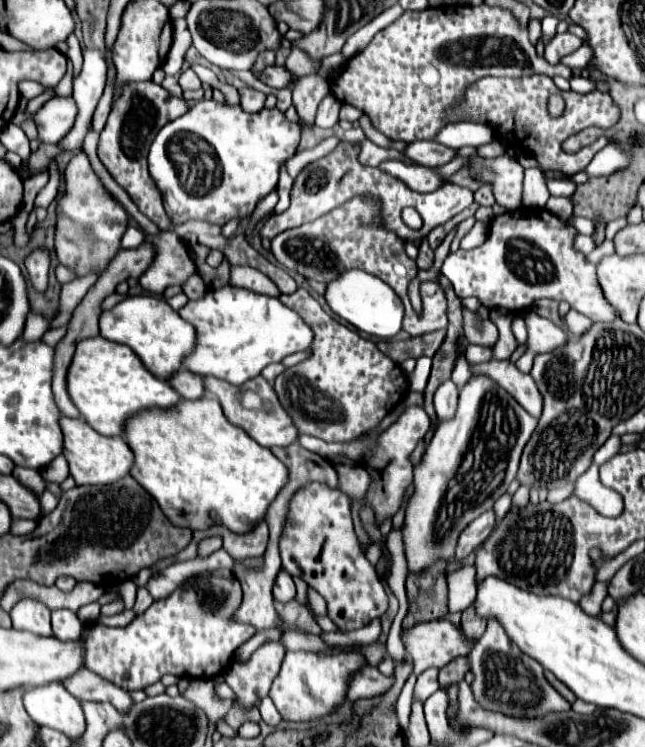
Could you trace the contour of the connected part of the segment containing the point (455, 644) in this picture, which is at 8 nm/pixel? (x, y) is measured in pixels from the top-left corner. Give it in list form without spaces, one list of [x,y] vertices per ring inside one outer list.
[[[448,619],[420,623],[402,633],[406,653],[414,659],[414,673],[420,675],[430,667],[444,667],[456,657],[464,657],[472,651],[476,639],[470,639],[462,627],[456,627]]]

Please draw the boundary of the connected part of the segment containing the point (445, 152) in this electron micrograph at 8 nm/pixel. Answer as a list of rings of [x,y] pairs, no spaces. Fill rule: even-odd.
[[[414,141],[406,145],[404,155],[418,165],[446,165],[450,159],[454,159],[454,149],[434,141]]]

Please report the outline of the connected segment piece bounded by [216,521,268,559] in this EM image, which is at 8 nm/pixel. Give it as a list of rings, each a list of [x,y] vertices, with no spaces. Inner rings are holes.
[[[264,521],[256,525],[256,529],[252,529],[252,533],[246,533],[244,537],[236,537],[234,533],[224,533],[224,529],[216,529],[216,531],[220,531],[224,539],[224,549],[236,559],[260,557],[266,551],[268,527],[264,525]]]

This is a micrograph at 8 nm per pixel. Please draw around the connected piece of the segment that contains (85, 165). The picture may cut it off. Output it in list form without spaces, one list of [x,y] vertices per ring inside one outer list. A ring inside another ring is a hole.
[[[86,153],[76,155],[66,169],[66,195],[60,199],[56,215],[56,253],[60,263],[74,269],[78,277],[92,269],[106,269],[108,261],[120,249],[120,239],[128,227],[126,211],[102,187],[98,175],[92,171]]]

